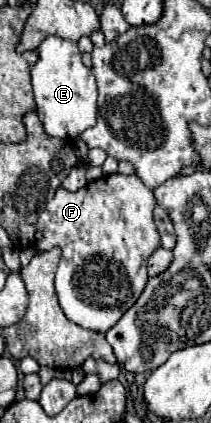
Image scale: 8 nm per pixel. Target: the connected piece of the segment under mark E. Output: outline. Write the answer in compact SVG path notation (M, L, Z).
M49 36L37 48L39 60L31 68L33 92L37 102L37 114L45 126L45 132L55 138L77 138L83 130L95 124L97 114L97 86L93 72L81 62L81 52L75 42Z

